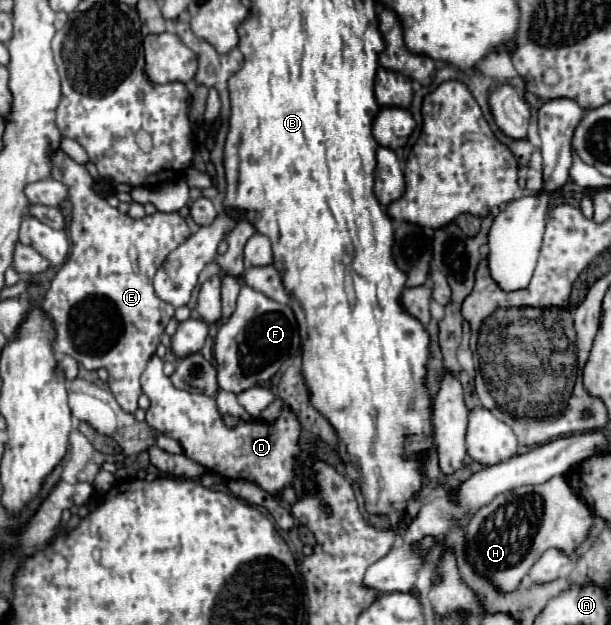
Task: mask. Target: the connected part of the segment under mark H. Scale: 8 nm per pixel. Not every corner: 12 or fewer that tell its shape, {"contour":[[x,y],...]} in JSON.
{"contour":[[567,476],[471,516],[465,554],[497,592],[549,548],[573,554],[593,512]]}

